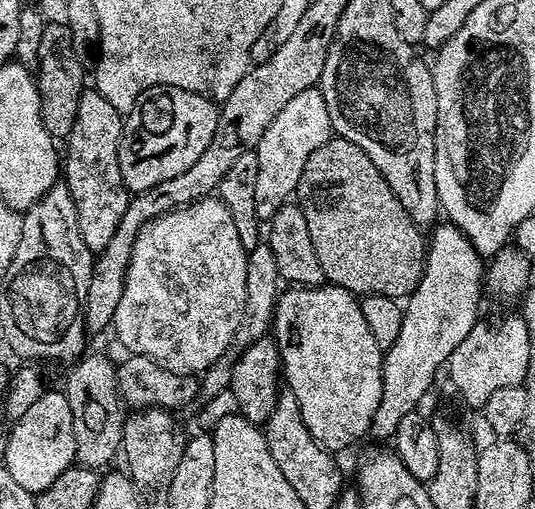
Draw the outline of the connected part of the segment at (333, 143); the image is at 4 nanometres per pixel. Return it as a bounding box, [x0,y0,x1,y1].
[295,136,425,300]

